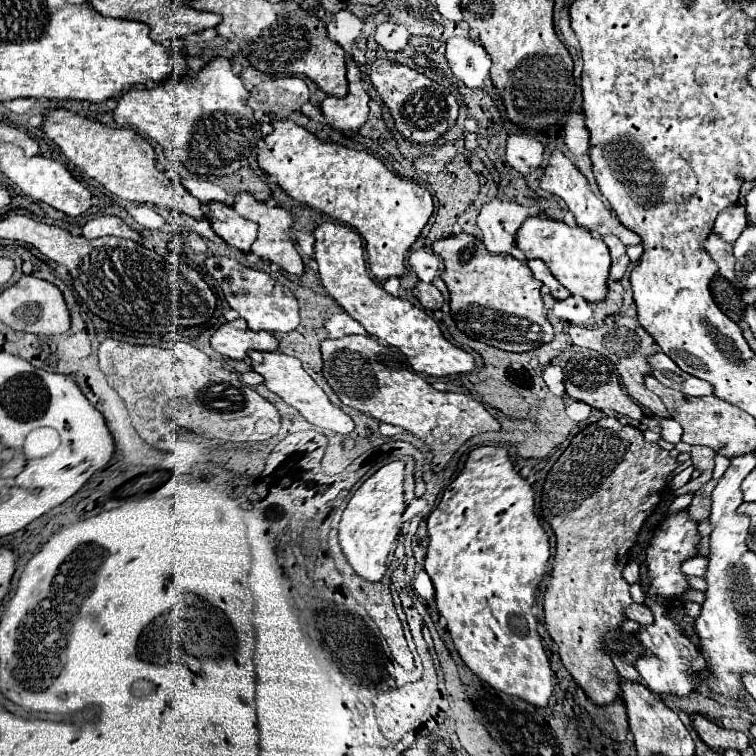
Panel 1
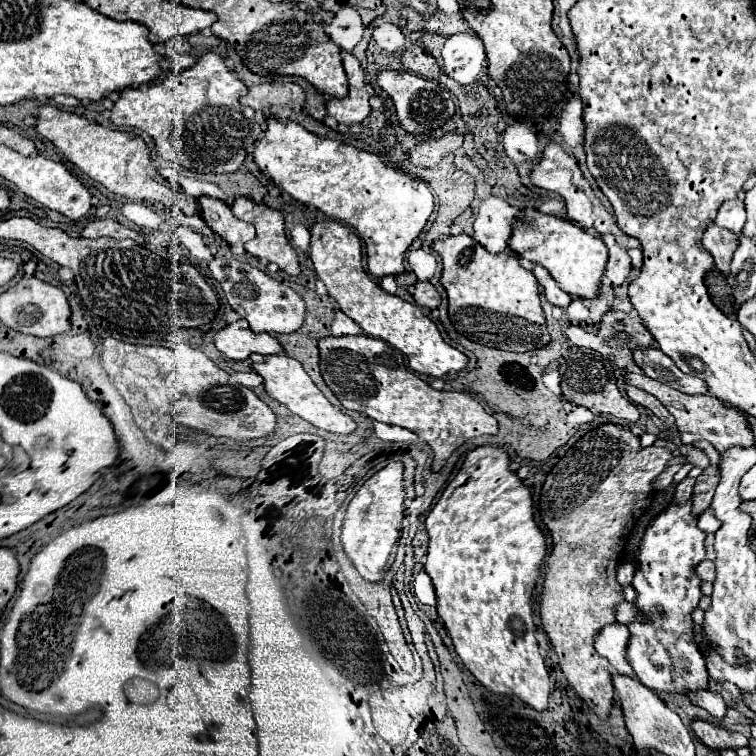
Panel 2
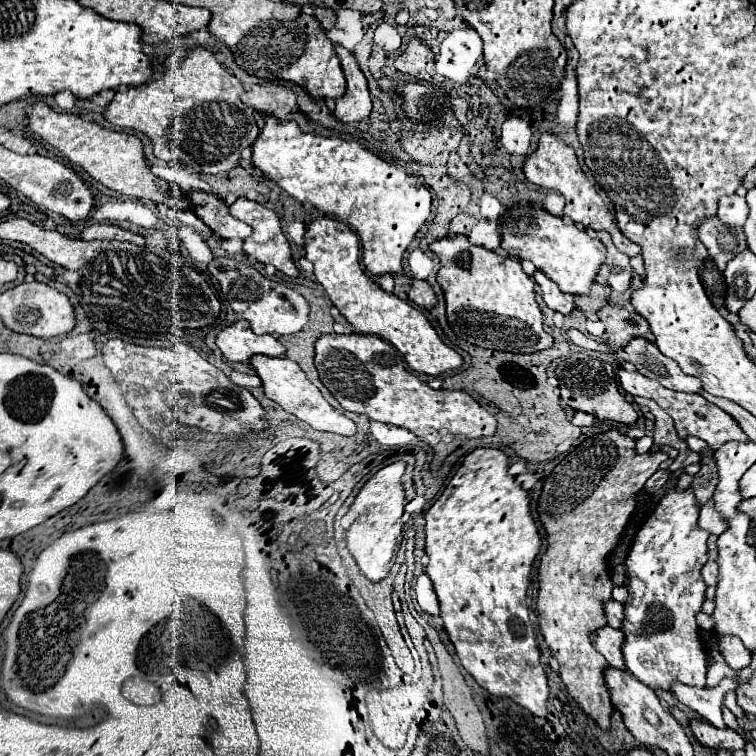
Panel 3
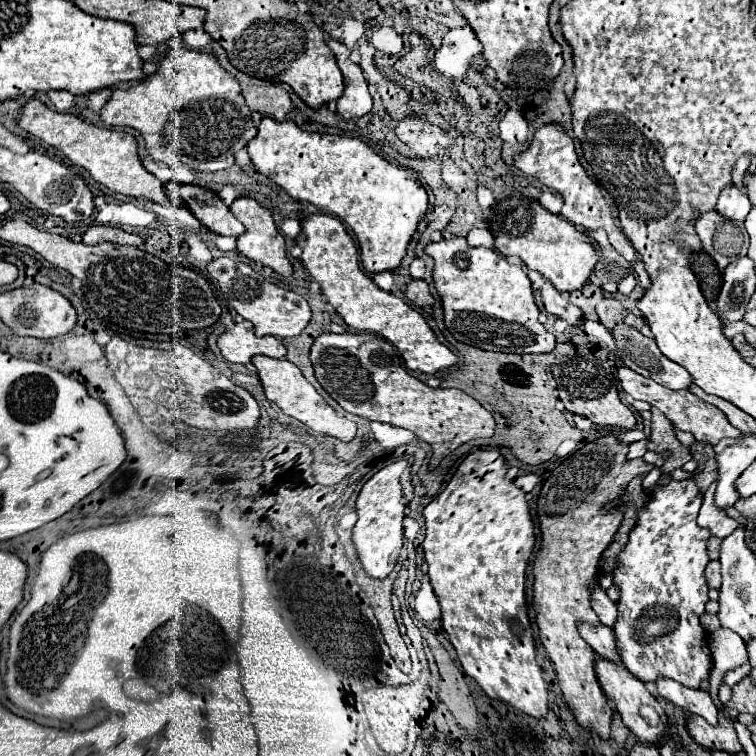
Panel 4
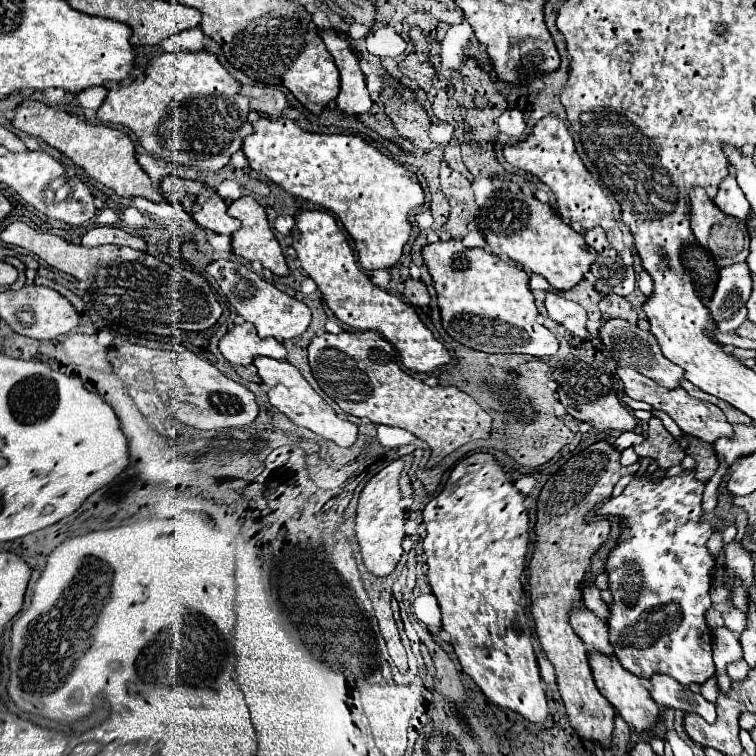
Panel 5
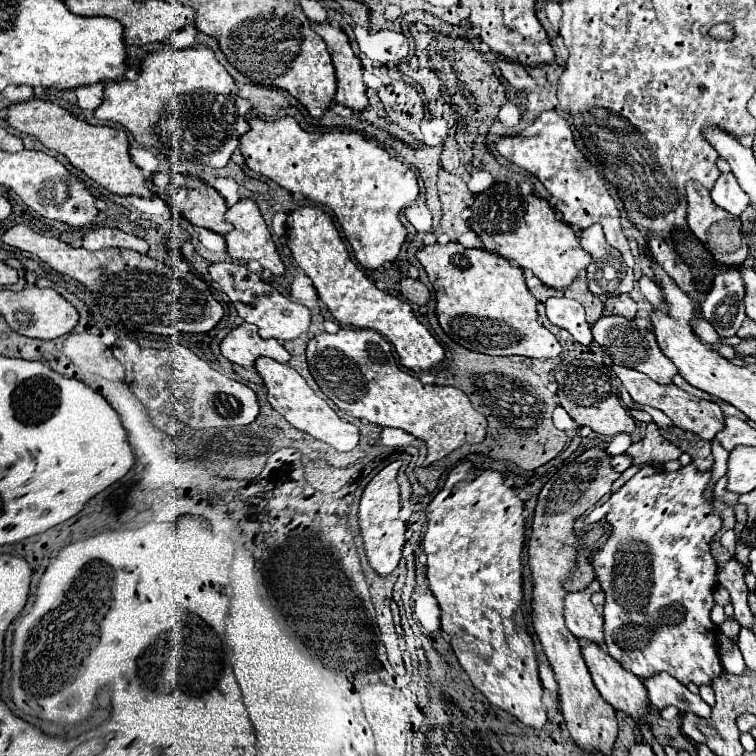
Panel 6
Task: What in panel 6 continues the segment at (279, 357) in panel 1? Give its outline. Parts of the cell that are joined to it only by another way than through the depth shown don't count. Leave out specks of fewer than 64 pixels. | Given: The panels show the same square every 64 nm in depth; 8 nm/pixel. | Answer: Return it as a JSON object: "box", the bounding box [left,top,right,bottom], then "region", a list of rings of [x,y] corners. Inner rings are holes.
{"box":[256,358,358,452],"region":[[[258,358],[256,370],[264,380],[268,390],[268,402],[274,410],[278,410],[294,428],[308,432],[310,436],[330,444],[338,452],[348,452],[358,444],[358,426],[342,420],[322,398],[314,394],[314,390],[306,384],[306,380],[288,364],[276,362],[272,358]]]}

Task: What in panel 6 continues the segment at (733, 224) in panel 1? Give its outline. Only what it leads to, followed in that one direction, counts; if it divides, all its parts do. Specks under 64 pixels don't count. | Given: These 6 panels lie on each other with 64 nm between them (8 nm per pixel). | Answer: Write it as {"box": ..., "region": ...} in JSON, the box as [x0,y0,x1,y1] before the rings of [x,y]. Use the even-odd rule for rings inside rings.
{"box":[710,172,750,218],"region":[[[732,172],[722,174],[722,176],[716,180],[716,184],[714,184],[714,188],[712,188],[710,194],[712,194],[712,200],[714,200],[716,206],[724,208],[726,212],[730,212],[730,214],[736,216],[736,218],[738,218],[738,216],[748,208],[748,204],[750,204],[746,192],[738,186],[736,178],[732,176]]]}

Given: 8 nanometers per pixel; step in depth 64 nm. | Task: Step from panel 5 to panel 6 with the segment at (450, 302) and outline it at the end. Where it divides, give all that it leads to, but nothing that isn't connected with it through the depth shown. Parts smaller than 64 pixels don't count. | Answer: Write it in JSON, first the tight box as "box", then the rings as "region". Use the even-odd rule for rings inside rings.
{"box":[416,242,560,358],"region":[[[448,242],[448,244],[432,244],[418,250],[416,258],[428,272],[428,278],[436,290],[436,314],[442,330],[460,346],[492,354],[492,356],[510,356],[520,354],[528,358],[554,358],[560,354],[560,342],[558,338],[546,330],[538,322],[536,312],[536,298],[528,292],[526,278],[522,268],[514,266],[510,260],[492,254],[482,248],[464,248],[460,242]]]}

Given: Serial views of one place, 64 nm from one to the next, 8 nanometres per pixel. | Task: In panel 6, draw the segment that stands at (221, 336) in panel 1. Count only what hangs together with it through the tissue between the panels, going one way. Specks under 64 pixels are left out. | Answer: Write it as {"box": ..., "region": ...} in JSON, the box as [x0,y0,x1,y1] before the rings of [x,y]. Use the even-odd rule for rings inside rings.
{"box":[220,322,290,368],"region":[[[248,322],[234,328],[220,342],[220,350],[222,350],[224,358],[228,358],[230,362],[240,364],[244,368],[254,366],[256,358],[260,358],[260,356],[268,356],[276,362],[288,362],[288,358],[290,358],[290,354],[286,352],[286,348],[278,340],[260,338],[258,328]]]}

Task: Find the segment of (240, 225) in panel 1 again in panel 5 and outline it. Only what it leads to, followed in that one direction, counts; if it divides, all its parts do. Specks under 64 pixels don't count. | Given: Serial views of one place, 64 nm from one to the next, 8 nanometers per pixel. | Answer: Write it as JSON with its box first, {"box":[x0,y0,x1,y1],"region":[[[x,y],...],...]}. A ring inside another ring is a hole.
{"box":[160,174,240,236],"region":[[[170,174],[160,182],[160,190],[168,200],[174,200],[182,210],[186,210],[202,228],[226,236],[240,230],[240,220],[226,212],[228,206],[210,186]]]}

